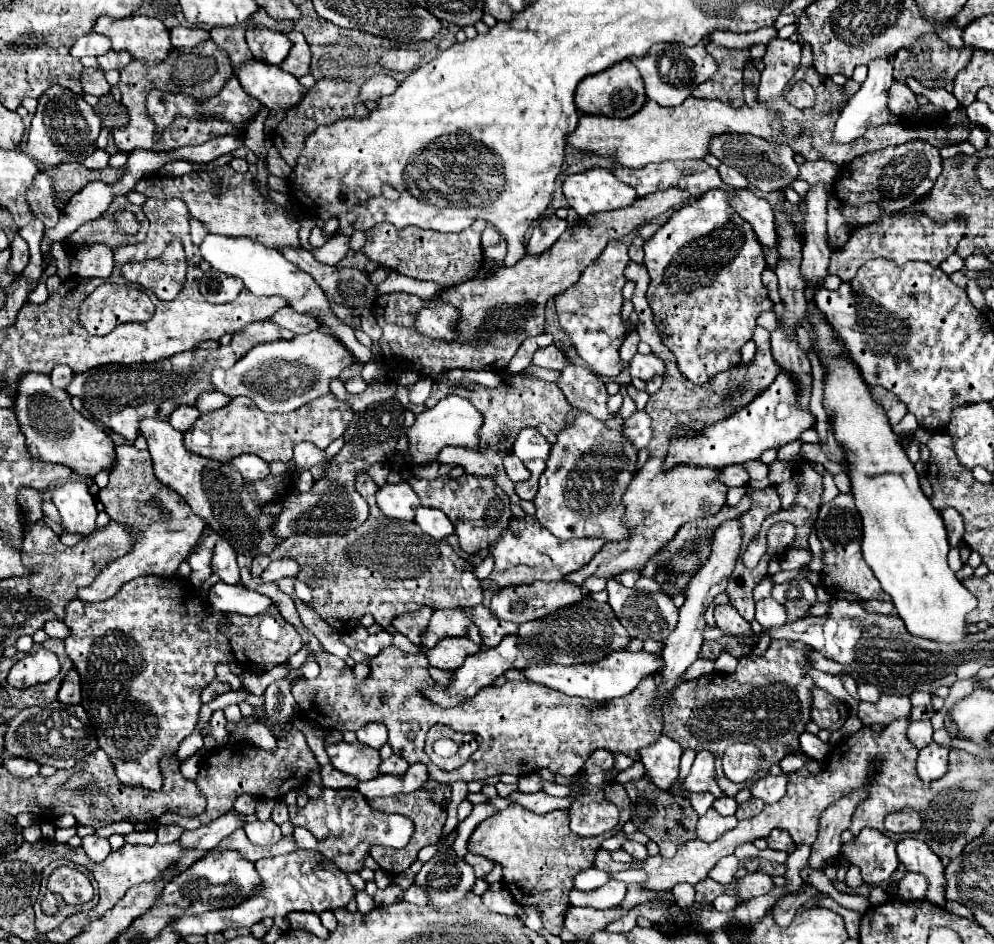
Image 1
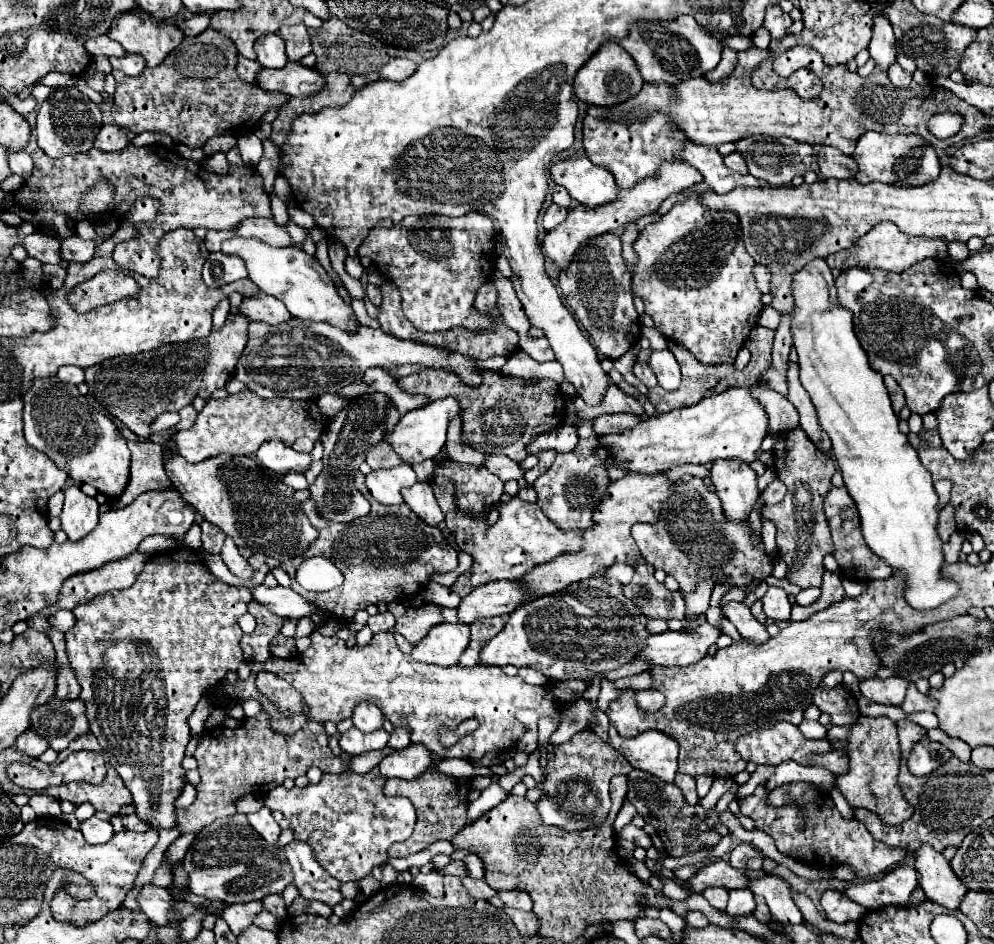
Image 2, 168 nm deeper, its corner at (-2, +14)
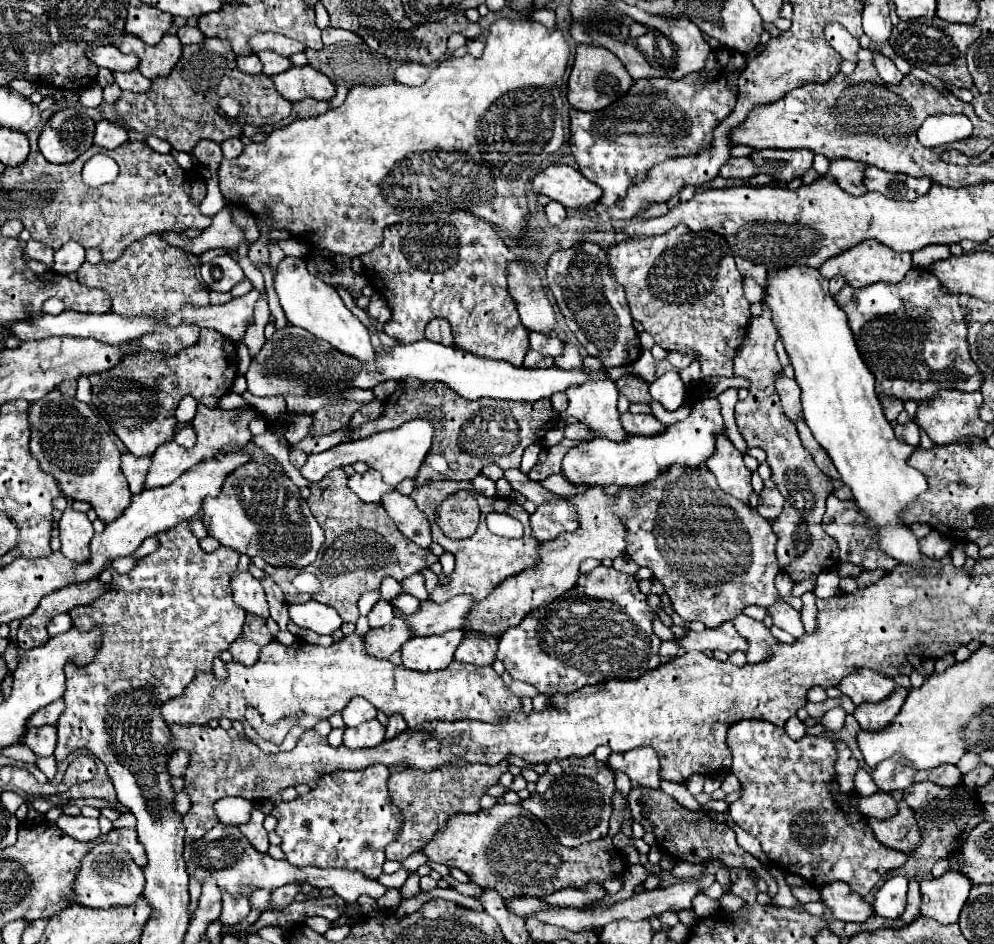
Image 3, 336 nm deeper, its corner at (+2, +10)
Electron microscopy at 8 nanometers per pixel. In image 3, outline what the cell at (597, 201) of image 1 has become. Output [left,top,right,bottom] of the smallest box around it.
[533,164,601,208]

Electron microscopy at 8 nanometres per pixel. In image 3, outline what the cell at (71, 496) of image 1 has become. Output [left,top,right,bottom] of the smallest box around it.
[59,508,93,562]

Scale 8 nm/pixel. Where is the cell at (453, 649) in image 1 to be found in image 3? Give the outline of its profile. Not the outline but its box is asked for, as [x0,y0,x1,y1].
[401,630,461,672]

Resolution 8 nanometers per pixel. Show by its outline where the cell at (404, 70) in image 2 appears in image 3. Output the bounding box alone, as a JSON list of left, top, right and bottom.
[395,62,429,86]

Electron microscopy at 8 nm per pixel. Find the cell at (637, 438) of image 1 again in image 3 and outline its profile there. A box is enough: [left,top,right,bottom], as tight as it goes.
[565,422,593,442]

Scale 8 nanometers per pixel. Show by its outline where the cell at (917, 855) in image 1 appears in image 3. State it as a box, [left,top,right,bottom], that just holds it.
[921,872,971,924]

